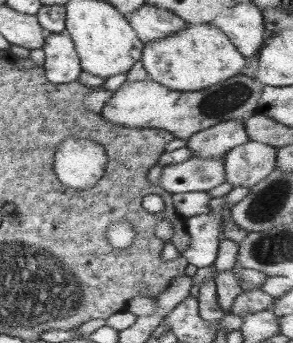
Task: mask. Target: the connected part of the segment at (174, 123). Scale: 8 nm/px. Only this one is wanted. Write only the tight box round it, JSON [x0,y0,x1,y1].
[101,73,262,140]

